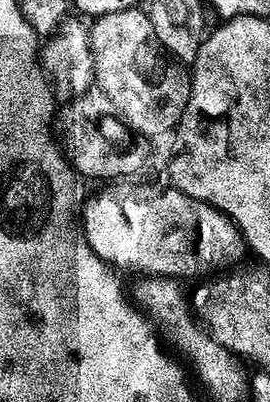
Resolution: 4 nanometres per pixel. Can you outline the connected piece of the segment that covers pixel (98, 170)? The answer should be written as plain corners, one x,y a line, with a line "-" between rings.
89,90
84,95
80,95
68,102
68,112
64,112
64,128
60,128
60,132
64,132
64,157
68,163
72,165
73,172
84,176
88,180
120,180
123,176
132,176
135,172
140,172
144,168
144,163
148,160
148,144
149,141
144,138
137,138
135,135
129,138
128,144
124,144
122,148
116,148
120,152
112,152
112,150
102,150
102,144
94,140
92,134
98,134
100,138
100,130
98,130
98,122
104,118
114,118
116,115
111,108
110,102
104,97
99,90

